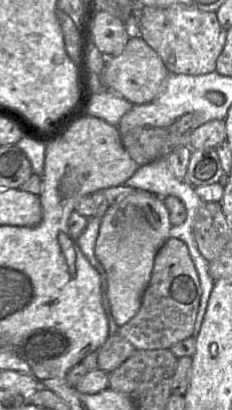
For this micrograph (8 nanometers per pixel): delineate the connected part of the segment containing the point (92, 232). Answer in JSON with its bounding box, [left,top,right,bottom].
[76,216,119,336]

